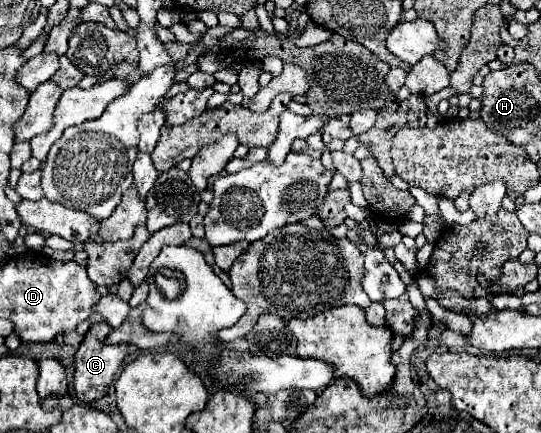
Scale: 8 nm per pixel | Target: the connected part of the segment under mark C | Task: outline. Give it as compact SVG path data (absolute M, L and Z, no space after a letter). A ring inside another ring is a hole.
M87 335L75 353L75 395L81 403L101 399L117 379L127 345L105 345L101 339Z

